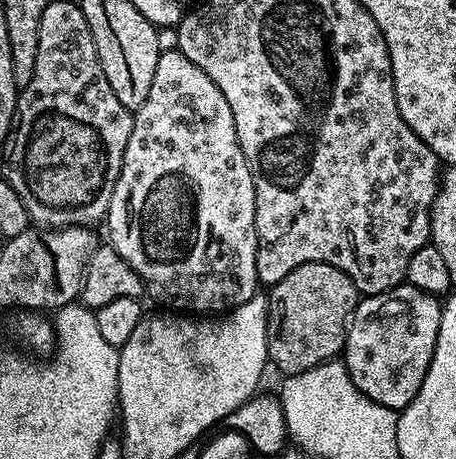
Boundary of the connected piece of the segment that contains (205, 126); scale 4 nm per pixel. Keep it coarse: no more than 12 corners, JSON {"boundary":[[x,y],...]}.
{"boundary":[[159,52],[104,225],[174,311],[259,292],[228,99]]}

